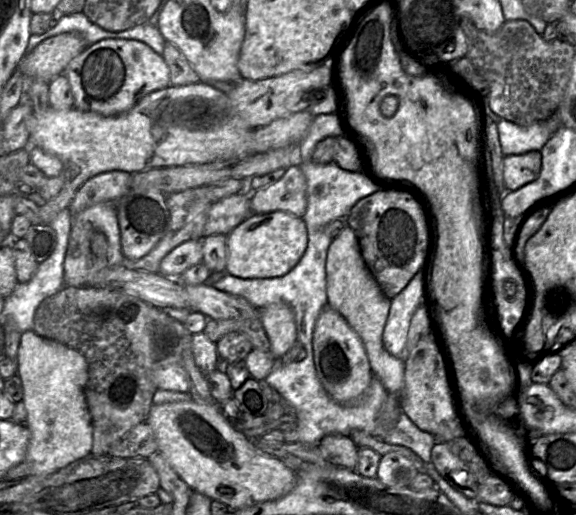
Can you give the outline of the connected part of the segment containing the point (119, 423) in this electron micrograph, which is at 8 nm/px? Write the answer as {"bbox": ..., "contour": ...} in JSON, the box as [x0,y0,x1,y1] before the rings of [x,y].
{"bbox":[33,286,213,456],"contour":[[[64,286],[64,288],[61,291],[59,291],[57,294],[53,296],[46,298],[39,305],[34,317],[33,331],[45,339],[58,342],[60,344],[63,344],[69,348],[78,351],[84,356],[86,360],[86,363],[88,365],[88,380],[85,386],[85,398],[91,416],[92,432],[93,432],[93,443],[92,443],[92,449],[90,455],[107,456],[109,449],[112,447],[114,443],[119,441],[135,425],[146,420],[149,411],[153,405],[152,403],[153,396],[158,390],[155,384],[155,374],[158,371],[167,368],[170,365],[179,365],[184,370],[189,384],[188,394],[192,401],[199,404],[212,404],[213,402],[209,392],[206,376],[200,371],[200,369],[197,367],[194,361],[193,352],[192,352],[192,334],[184,327],[184,325],[181,322],[169,316],[164,311],[164,309],[153,306],[141,300],[140,298],[135,297],[122,290],[108,288],[108,287],[75,288],[75,287]]]}

